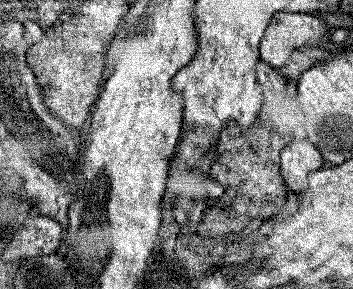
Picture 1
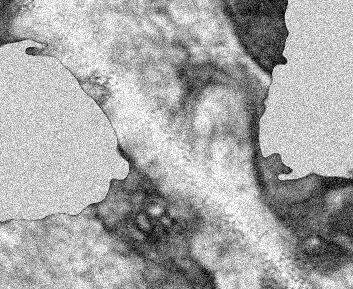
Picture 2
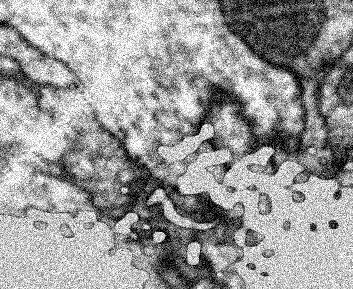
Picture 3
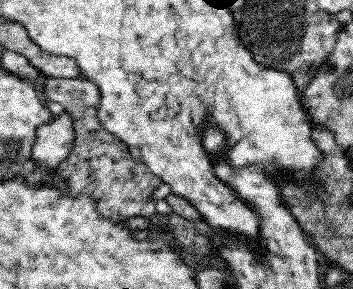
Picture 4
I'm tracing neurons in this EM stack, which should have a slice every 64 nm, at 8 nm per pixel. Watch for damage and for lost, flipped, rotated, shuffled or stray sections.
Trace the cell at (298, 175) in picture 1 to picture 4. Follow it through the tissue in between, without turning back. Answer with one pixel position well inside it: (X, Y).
(55, 141)

